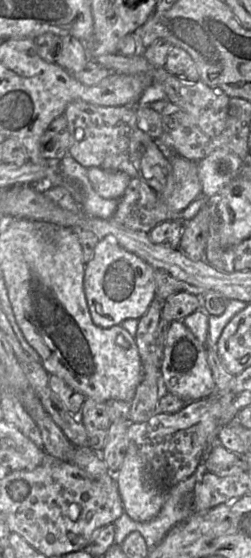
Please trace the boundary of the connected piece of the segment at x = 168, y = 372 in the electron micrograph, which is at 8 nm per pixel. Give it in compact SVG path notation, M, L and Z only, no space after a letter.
M182 320L169 323L158 389L159 398L168 392L187 403L206 398L216 390L212 371L207 361L205 345L195 337Z

